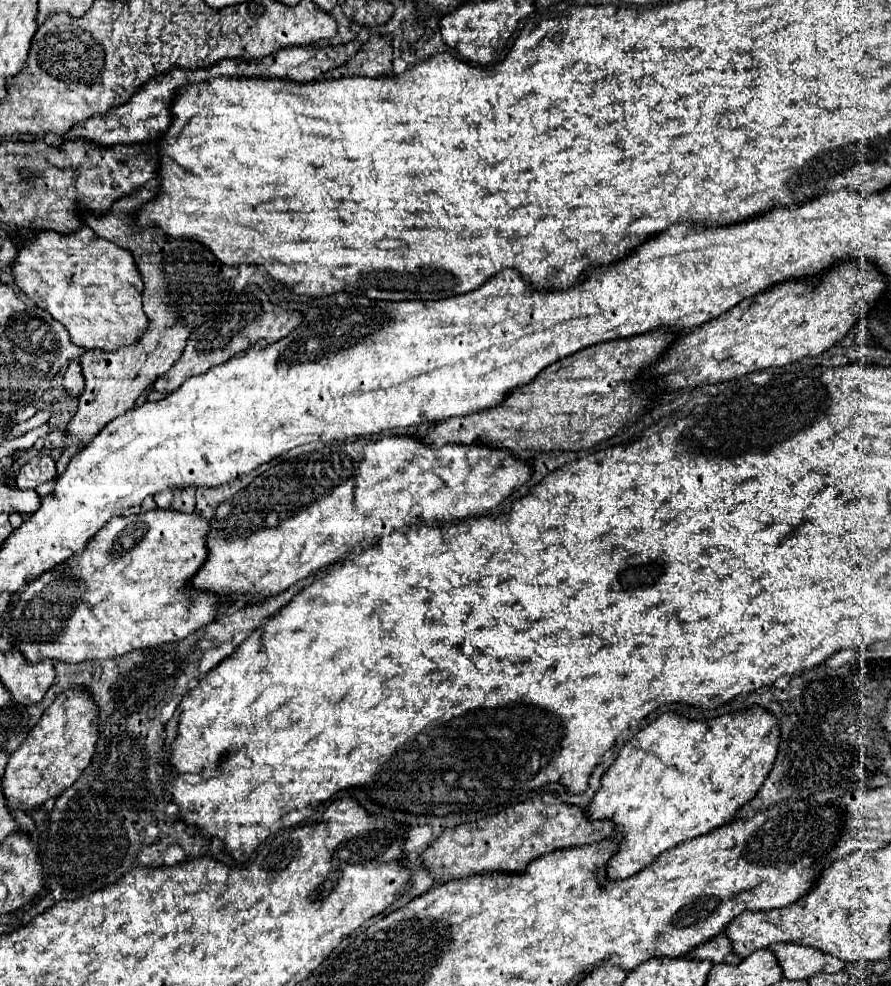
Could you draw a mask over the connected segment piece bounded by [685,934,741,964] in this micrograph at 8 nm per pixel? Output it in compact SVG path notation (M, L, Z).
M719 934L717 938L711 938L709 942L693 948L685 958L695 958L695 960L709 960L711 964L739 964L741 958L733 954L731 942L725 934Z

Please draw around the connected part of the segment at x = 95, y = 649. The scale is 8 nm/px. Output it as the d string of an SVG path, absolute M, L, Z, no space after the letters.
M155 508L109 520L81 556L65 566L57 566L57 570L49 570L49 574L41 574L41 578L21 592L11 612L11 622L7 624L13 648L33 664L45 658L77 664L85 660L107 660L165 642L177 642L207 626L215 620L223 600L217 594L191 590L187 586L193 572L201 568L207 556L203 542L205 530L209 530L209 524L197 512L177 514L175 510Z

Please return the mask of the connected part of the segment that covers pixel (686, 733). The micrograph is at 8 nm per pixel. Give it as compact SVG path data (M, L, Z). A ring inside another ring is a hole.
M757 708L733 712L707 722L693 722L667 712L639 730L639 734L619 750L617 760L603 774L601 786L585 810L585 816L595 820L611 820L615 826L615 838L619 844L617 852L607 864L607 878L625 880L649 866L661 852L685 840L709 834L717 826L733 820L733 814L761 788L773 766L773 758L777 756L775 752L777 718Z

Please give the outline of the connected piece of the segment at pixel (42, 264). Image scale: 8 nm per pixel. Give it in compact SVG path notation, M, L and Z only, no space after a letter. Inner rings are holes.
M81 224L79 230L75 230L73 234L39 230L35 238L21 242L11 272L13 272L13 282L37 306L41 306L41 310L49 312L55 320L59 320L67 328L71 342L85 350L99 348L99 350L111 352L111 350L117 350L119 346L137 342L141 334L147 330L149 320L141 304L143 282L141 282L141 276L137 274L133 256L129 254L129 250L119 248L115 242L97 238L87 224Z

